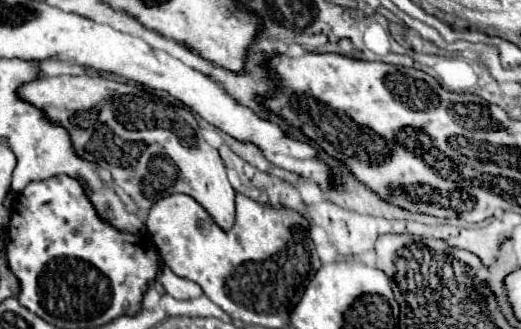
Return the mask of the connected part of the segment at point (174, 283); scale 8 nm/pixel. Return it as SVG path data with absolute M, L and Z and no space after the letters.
M163 265L159 269L157 281L163 285L165 293L175 297L175 299L193 299L193 297L203 295L201 287L197 287L197 283L193 283L189 279L183 279L183 277L177 277L167 265Z

